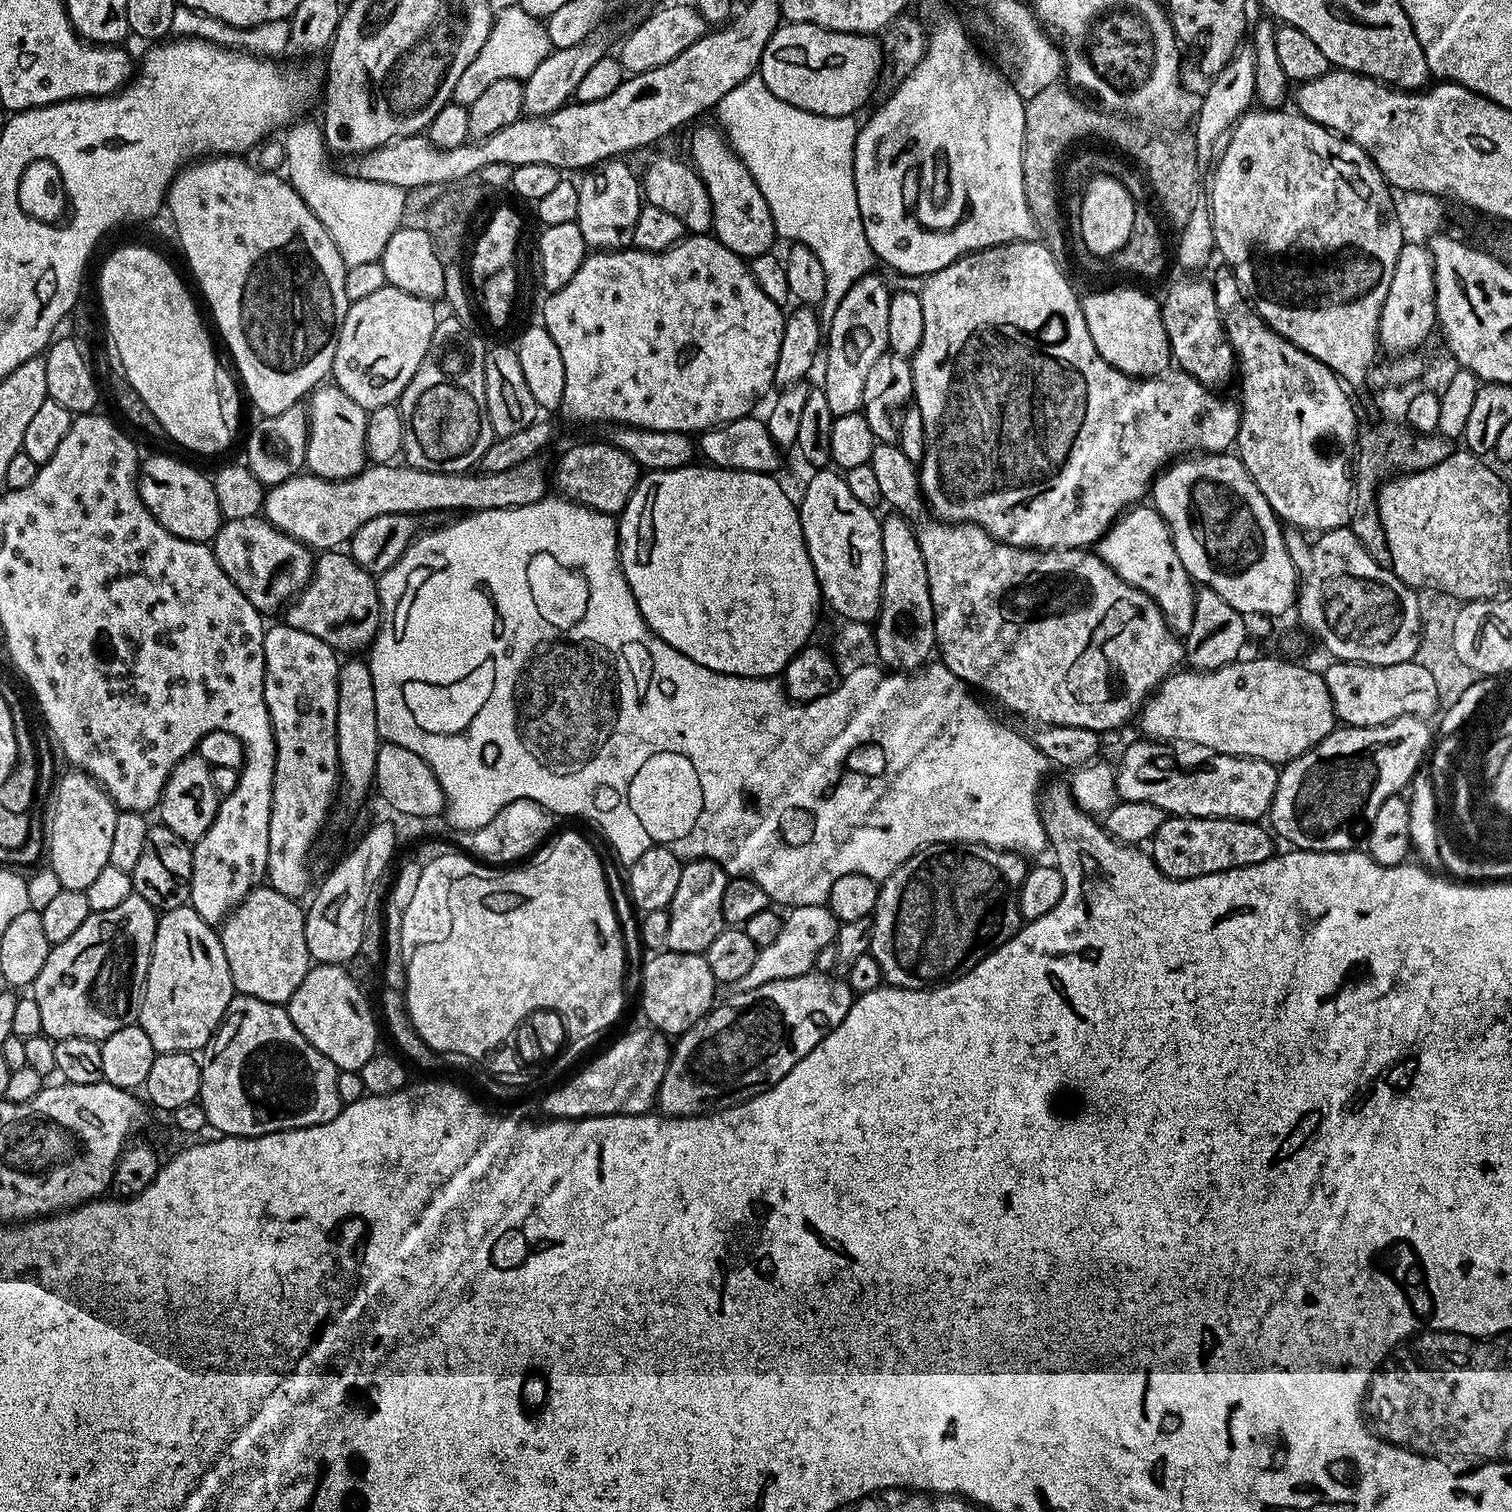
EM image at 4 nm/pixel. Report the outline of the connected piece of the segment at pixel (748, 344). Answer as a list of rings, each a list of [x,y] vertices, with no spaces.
[[[688,234],[684,239],[679,240],[672,248],[668,248],[665,252],[649,252],[643,248],[621,248],[619,250],[596,250],[591,254],[585,255],[582,266],[578,266],[578,270],[574,274],[574,278],[570,278],[570,282],[566,282],[566,286],[562,286],[562,290],[551,293],[547,297],[548,301],[544,304],[544,320],[542,326],[550,334],[550,338],[554,338],[554,346],[558,346],[558,351],[562,354],[562,366],[566,366],[566,390],[562,390],[562,402],[559,411],[564,412],[564,416],[568,420],[577,420],[580,424],[604,424],[603,426],[634,426],[635,428],[645,428],[646,430],[670,430],[671,432],[687,432],[689,434],[699,434],[707,432],[710,428],[719,428],[722,424],[729,424],[743,416],[753,415],[757,410],[756,403],[767,394],[773,391],[776,379],[774,378],[774,368],[778,362],[778,350],[782,347],[782,330],[784,329],[785,313],[782,311],[781,305],[770,302],[770,298],[766,298],[766,294],[762,294],[762,290],[758,286],[758,282],[754,282],[754,274],[750,267],[749,261],[745,257],[734,254],[730,250],[726,250],[726,246],[722,246],[722,242],[716,239],[712,234]]]

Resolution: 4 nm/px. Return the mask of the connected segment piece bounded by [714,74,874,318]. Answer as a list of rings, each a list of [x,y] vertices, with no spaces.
[[[759,74],[746,78],[746,82],[734,86],[734,90],[730,90],[730,94],[726,94],[726,98],[722,98],[716,103],[714,115],[720,119],[718,124],[728,143],[732,145],[732,149],[736,151],[740,161],[750,170],[758,190],[762,190],[762,198],[766,198],[766,206],[770,206],[770,214],[774,218],[777,237],[781,241],[784,240],[784,242],[795,242],[810,246],[810,250],[814,250],[814,254],[818,254],[818,258],[822,262],[822,270],[826,270],[826,278],[828,279],[822,312],[824,311],[823,315],[825,317],[832,317],[834,310],[838,310],[838,302],[842,302],[842,298],[846,298],[846,290],[850,290],[850,286],[857,284],[863,276],[869,275],[873,271],[872,264],[874,265],[872,248],[868,245],[868,239],[864,233],[862,218],[858,210],[858,194],[856,193],[856,183],[854,182],[854,146],[856,145],[856,134],[858,131],[857,117],[855,115],[819,116],[818,114],[810,114],[806,110],[798,110],[798,106],[790,106],[790,102],[782,102],[782,98],[778,98],[773,94]]]

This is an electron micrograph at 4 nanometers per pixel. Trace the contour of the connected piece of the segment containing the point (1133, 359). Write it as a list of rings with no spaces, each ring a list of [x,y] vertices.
[[[1116,288],[1113,292],[1092,292],[1082,300],[1086,326],[1094,346],[1110,366],[1128,376],[1147,378],[1169,371],[1172,347],[1160,316],[1161,305],[1136,288]]]

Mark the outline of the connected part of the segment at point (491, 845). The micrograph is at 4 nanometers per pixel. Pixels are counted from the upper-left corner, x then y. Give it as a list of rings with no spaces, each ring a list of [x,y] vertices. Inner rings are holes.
[[[518,799],[508,803],[506,807],[486,822],[484,827],[474,831],[455,831],[453,833],[455,844],[461,851],[476,857],[498,860],[506,866],[523,861],[532,853],[542,840],[560,823],[555,813],[545,810],[540,804],[528,799]]]

